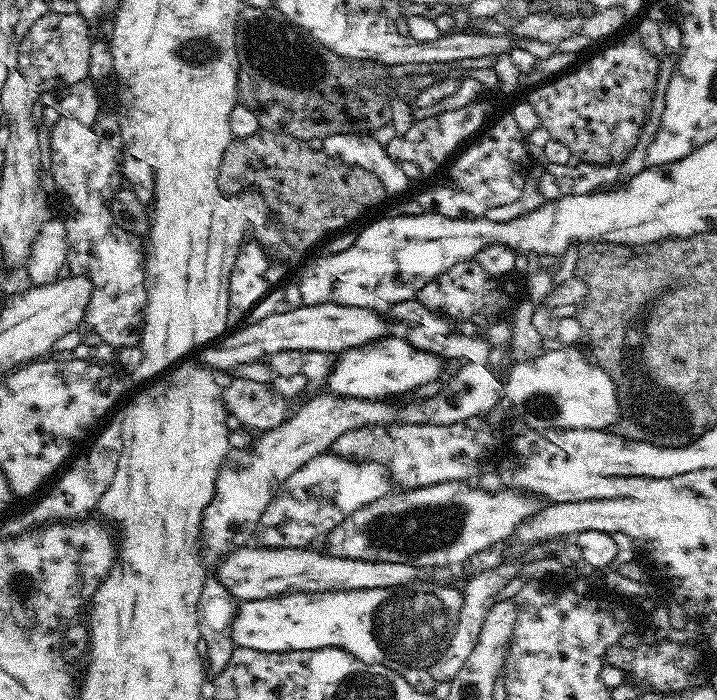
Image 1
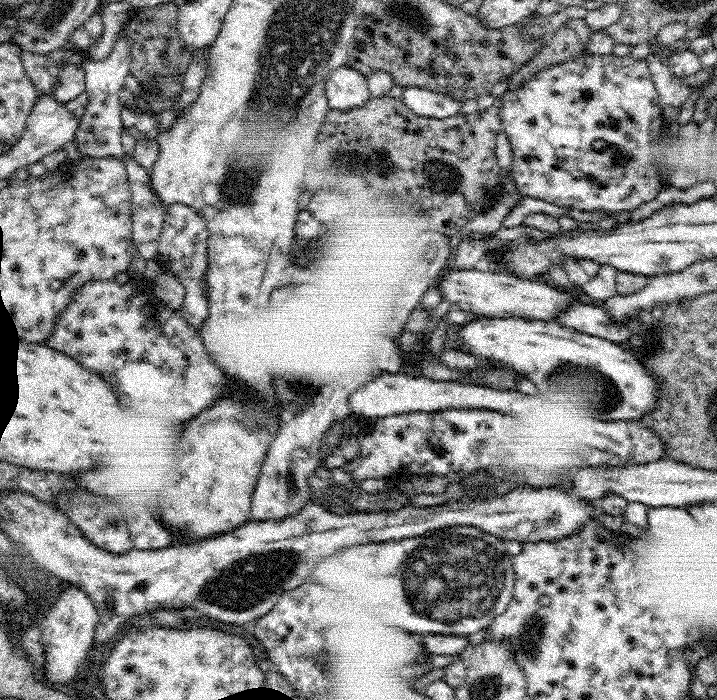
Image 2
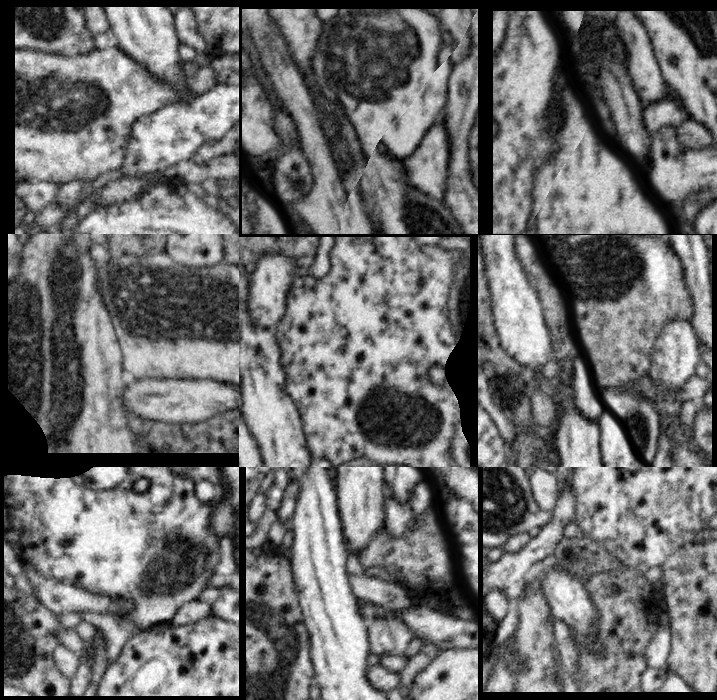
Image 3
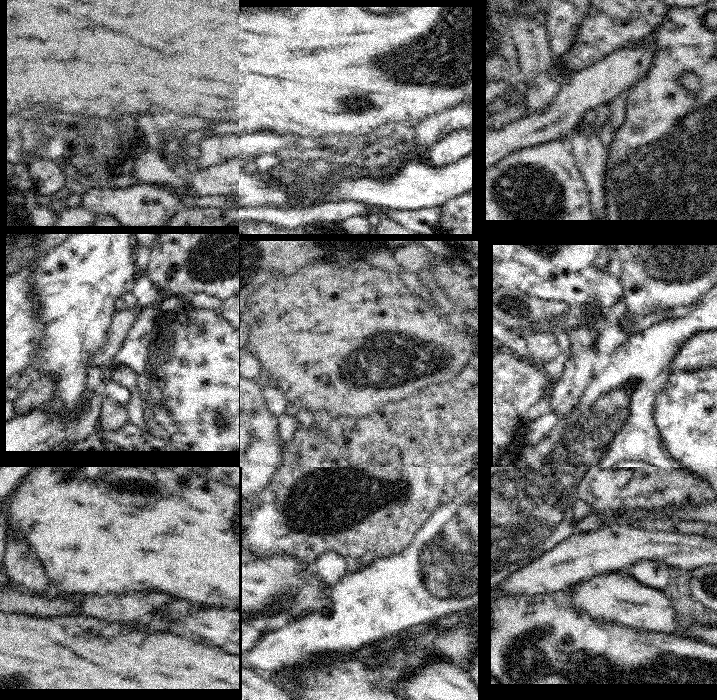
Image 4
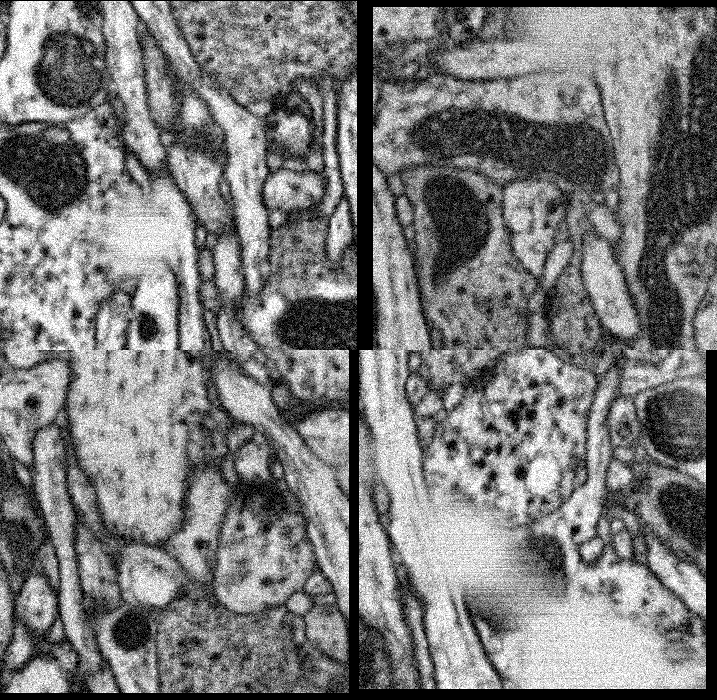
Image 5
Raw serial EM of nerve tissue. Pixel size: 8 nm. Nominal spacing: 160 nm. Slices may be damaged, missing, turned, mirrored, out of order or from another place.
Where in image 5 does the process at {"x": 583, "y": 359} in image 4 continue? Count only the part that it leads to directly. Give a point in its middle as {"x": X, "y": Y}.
{"x": 284, "y": 189}

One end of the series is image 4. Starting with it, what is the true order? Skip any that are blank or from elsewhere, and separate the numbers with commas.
4, 5, 3, 2, 1

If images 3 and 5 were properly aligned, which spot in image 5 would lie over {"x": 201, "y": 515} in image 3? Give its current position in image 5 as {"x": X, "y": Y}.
{"x": 498, "y": 627}

